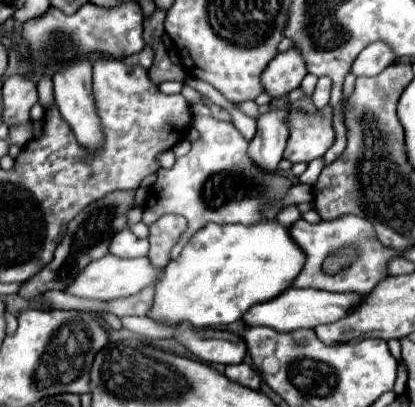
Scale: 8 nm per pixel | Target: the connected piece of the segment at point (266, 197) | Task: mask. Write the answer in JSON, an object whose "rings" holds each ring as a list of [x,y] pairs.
{"rings":[[[196,116],[192,126],[200,132],[200,138],[192,142],[192,150],[186,156],[176,158],[176,164],[170,170],[158,170],[158,180],[148,194],[142,216],[142,222],[148,226],[162,214],[178,214],[186,218],[186,232],[182,232],[180,240],[172,248],[172,258],[176,258],[190,236],[208,222],[248,226],[262,222],[262,208],[280,204],[294,186],[290,178],[260,168],[248,156],[250,142],[230,122],[220,122],[212,116]]]}

